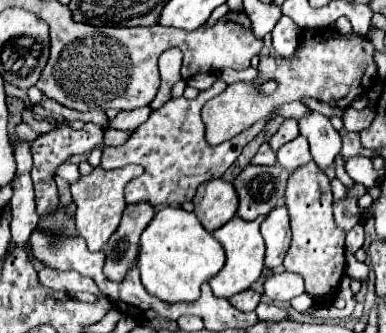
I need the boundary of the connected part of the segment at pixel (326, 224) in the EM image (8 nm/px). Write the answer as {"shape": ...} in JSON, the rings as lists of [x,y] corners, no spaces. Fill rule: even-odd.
{"shape":[[[314,161],[290,173],[286,183],[286,207],[292,225],[292,245],[284,257],[284,269],[302,275],[306,291],[316,295],[320,305],[326,305],[344,277],[344,231],[334,225],[330,181],[326,173],[314,167]]]}

